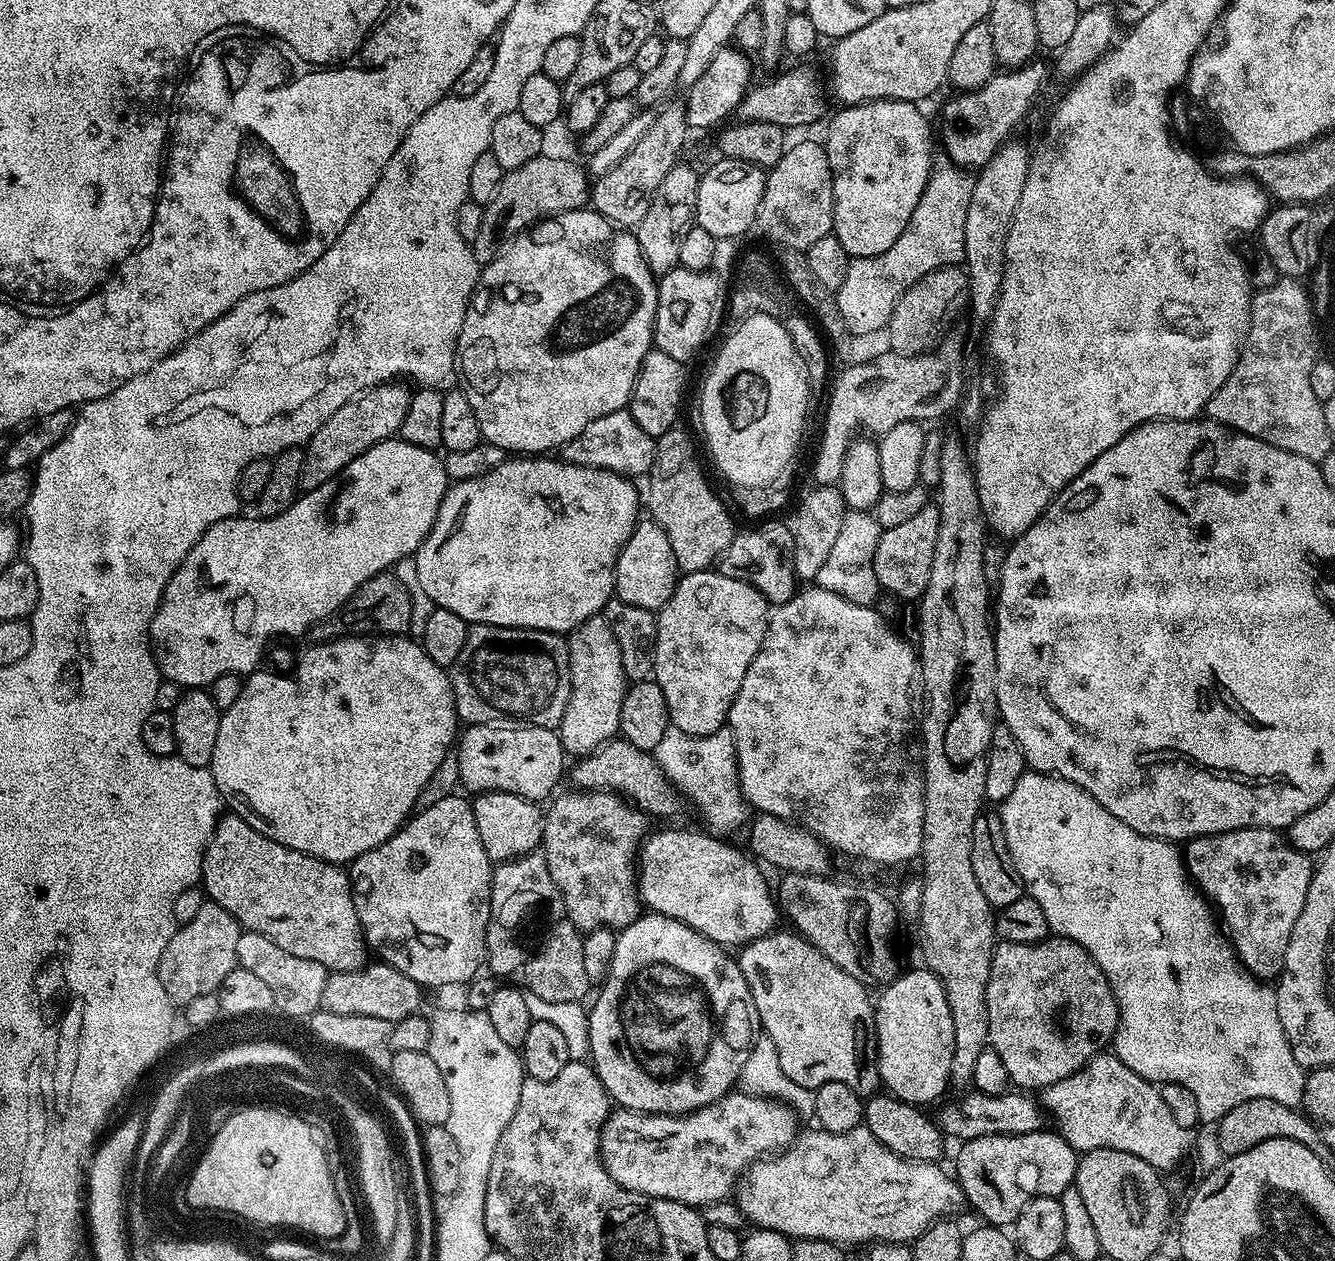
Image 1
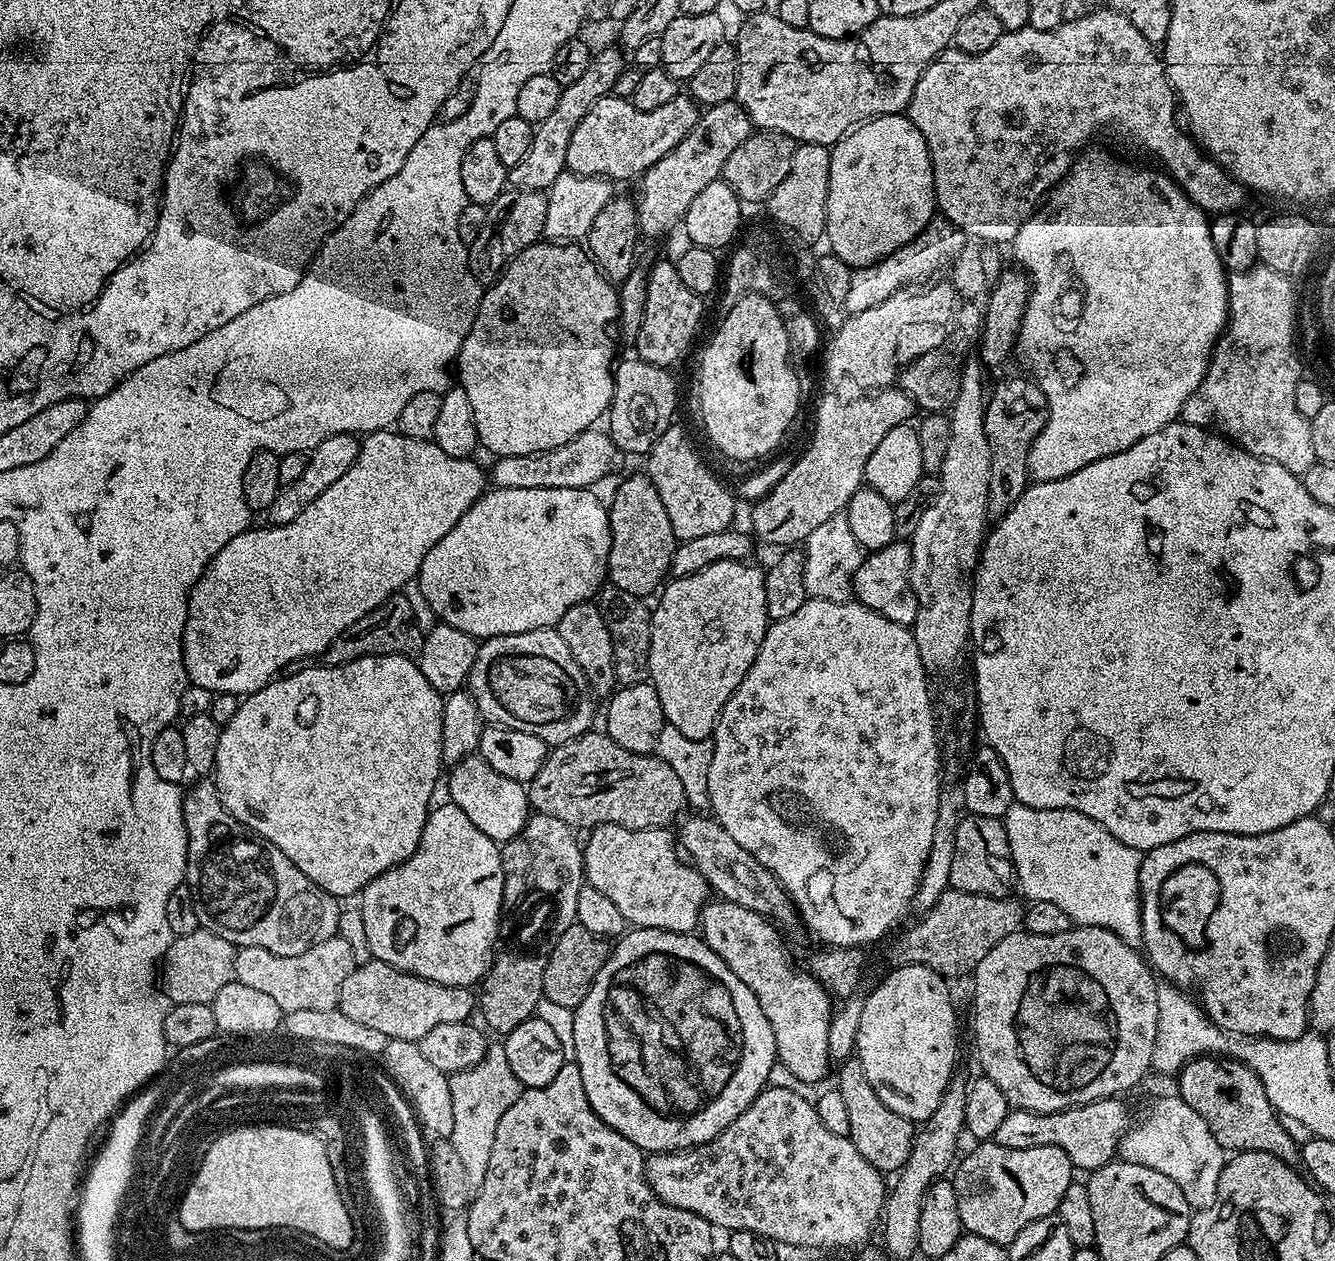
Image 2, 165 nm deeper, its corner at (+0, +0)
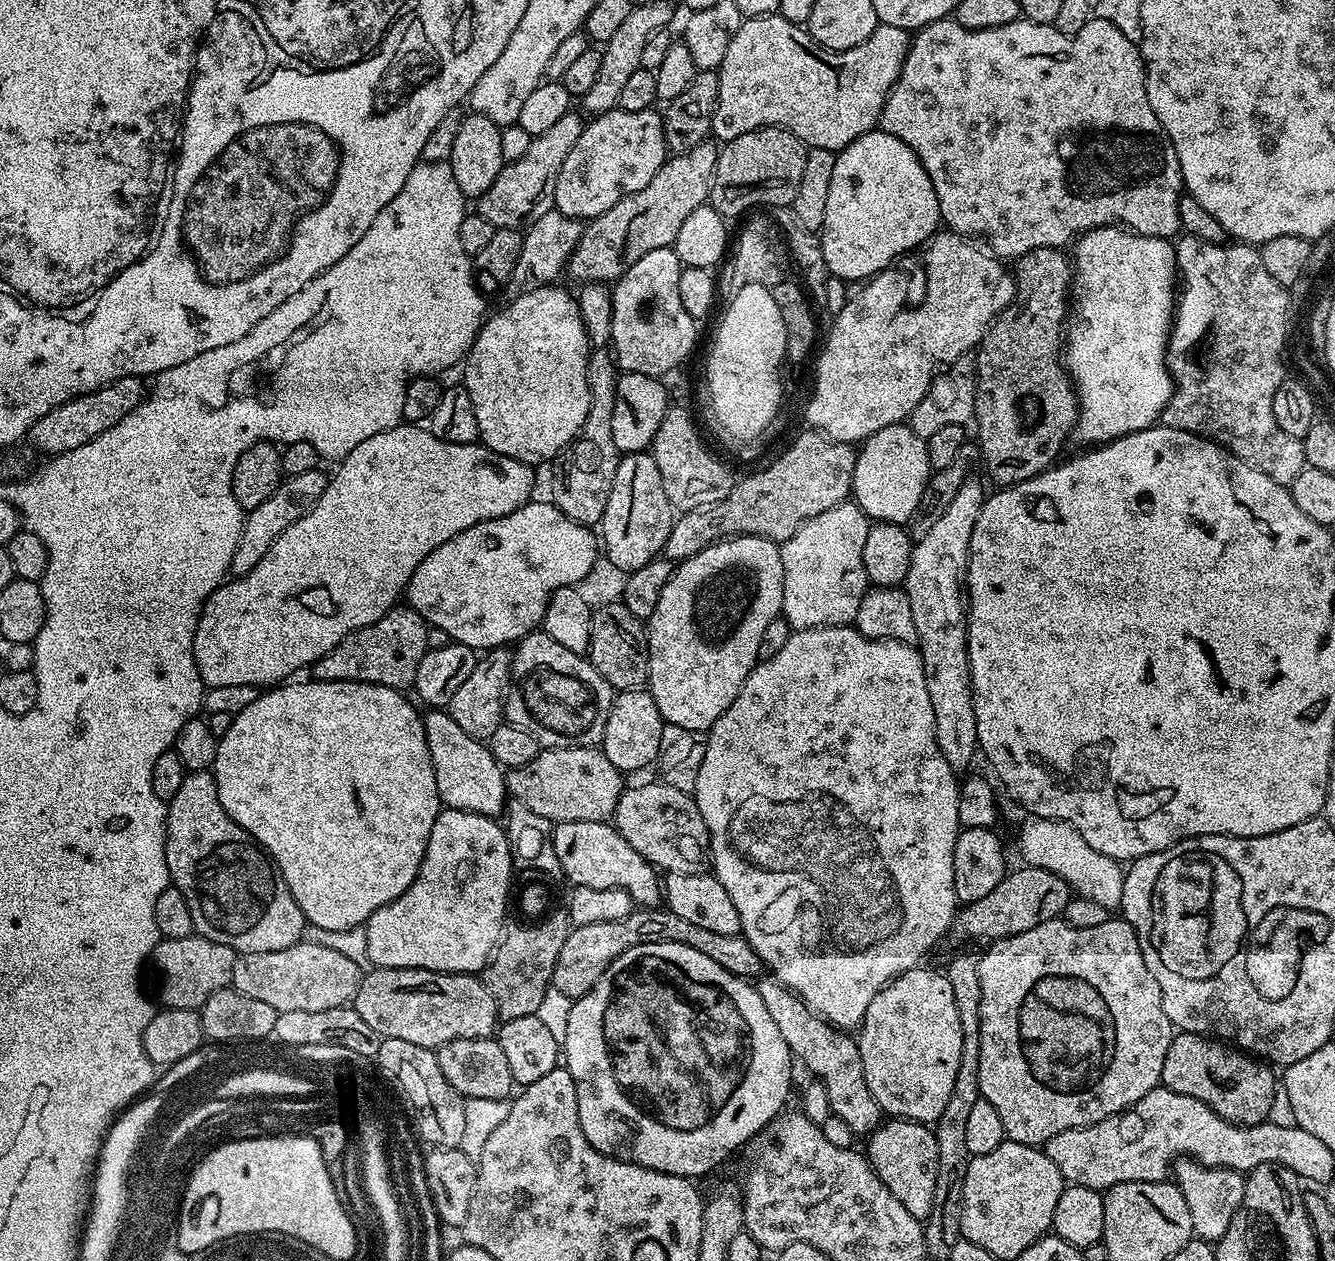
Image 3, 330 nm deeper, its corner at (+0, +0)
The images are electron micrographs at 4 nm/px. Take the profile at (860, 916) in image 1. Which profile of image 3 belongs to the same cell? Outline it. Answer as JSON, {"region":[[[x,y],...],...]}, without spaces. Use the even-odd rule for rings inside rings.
{"region":[[[663,782],[656,784],[640,784],[637,788],[625,787],[624,793],[618,798],[618,806],[614,813],[614,827],[620,831],[622,838],[646,858],[653,868],[661,873],[667,874],[677,872],[678,874],[698,874],[708,872],[710,868],[710,849],[708,846],[708,831],[706,822],[698,810],[695,799],[689,793],[678,790],[674,786]]]}

